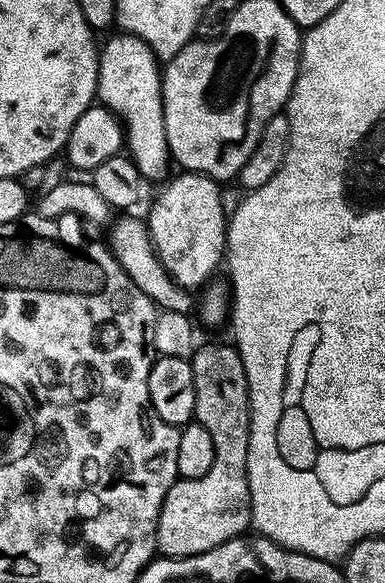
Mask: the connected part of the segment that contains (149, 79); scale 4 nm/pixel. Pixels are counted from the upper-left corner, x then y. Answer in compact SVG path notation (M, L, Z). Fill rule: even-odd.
M115 34L106 45L102 45L99 54L99 87L97 96L101 99L102 107L110 108L123 122L125 129L125 148L131 161L141 170L146 180L163 182L168 179L167 167L172 167L171 150L167 145L167 130L165 114L163 113L163 78L161 64L154 50L139 36Z

